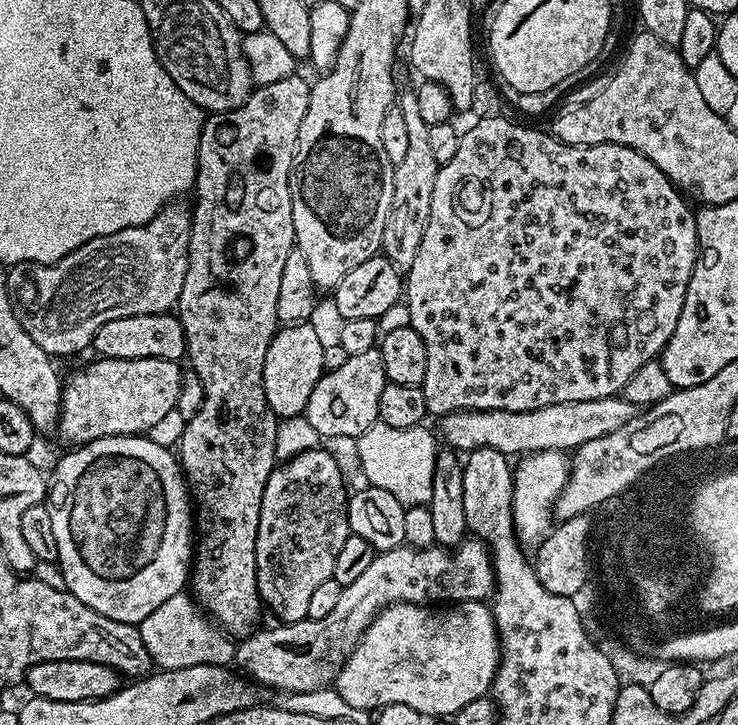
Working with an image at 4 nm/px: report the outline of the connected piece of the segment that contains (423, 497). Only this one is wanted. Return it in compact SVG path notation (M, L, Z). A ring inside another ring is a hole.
M379 422L371 424L355 441L356 456L369 485L373 488L390 490L398 502L405 506L430 502L434 486L434 466L438 451L437 437L428 426L418 428L395 428Z

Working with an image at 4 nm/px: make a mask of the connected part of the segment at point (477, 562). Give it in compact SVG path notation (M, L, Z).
M466 538L451 550L439 546L401 546L377 552L374 562L370 562L365 572L354 578L354 582L343 585L342 598L338 598L333 612L326 614L326 618L293 624L277 623L276 628L261 627L236 644L234 660L237 665L241 664L239 667L245 677L265 689L316 692L335 681L370 622L374 622L374 618L389 604L436 606L441 602L487 601L495 586L496 575L488 546L475 538Z

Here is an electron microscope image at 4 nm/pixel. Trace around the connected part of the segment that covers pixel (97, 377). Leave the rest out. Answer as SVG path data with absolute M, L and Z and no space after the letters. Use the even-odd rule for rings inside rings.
M103 358L93 359L93 364L85 366L81 372L76 372L72 377L63 381L60 389L60 418L58 421L58 433L64 440L69 440L69 445L79 446L81 444L89 444L92 440L97 440L103 436L134 436L137 434L151 433L152 428L162 422L162 418L166 418L166 414L176 411L176 403L178 402L178 390L182 386L182 378L184 372L181 365L175 360L167 360L166 358L142 358L141 360L106 360Z

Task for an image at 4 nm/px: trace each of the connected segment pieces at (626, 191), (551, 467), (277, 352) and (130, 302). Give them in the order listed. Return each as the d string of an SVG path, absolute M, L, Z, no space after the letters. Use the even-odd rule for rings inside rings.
M507 115L477 119L473 128L464 128L458 150L450 162L440 166L438 178L434 181L434 198L430 201L430 218L426 222L426 230L422 234L422 242L418 246L418 255L414 258L414 266L406 274L406 303L410 312L410 326L422 334L422 342L426 342L426 378L422 385L428 416L441 418L456 411L528 411L539 407L551 406L562 402L583 402L590 399L606 398L623 393L626 382L634 378L634 370L648 360L655 360L663 352L670 334L674 334L674 326L678 326L678 314L682 314L682 302L686 302L686 290L692 277L698 255L696 238L696 212L688 209L689 201L685 199L679 188L672 183L650 158L646 158L638 150L621 144L567 144L556 139L551 131L539 132L536 128L527 128L524 124L515 124L507 120Z
M558 449L521 455L512 474L512 516L516 522L516 535L521 545L539 546L554 527L554 509L557 498L568 481L570 456Z
M311 323L289 324L281 327L272 337L270 346L266 350L264 363L264 389L266 402L270 410L278 418L285 416L299 416L308 405L310 393L324 375L324 345L318 333L312 329Z
M176 202L169 204L153 220L142 226L91 237L82 246L78 246L78 250L66 254L53 264L25 262L11 265L8 268L10 302L26 334L30 334L30 338L34 338L34 342L38 342L38 346L42 346L42 350L46 350L49 356L59 358L87 349L96 331L106 326L106 322L114 322L114 318L172 312L182 294L182 282L186 278L192 229L189 209L179 208L178 205Z

